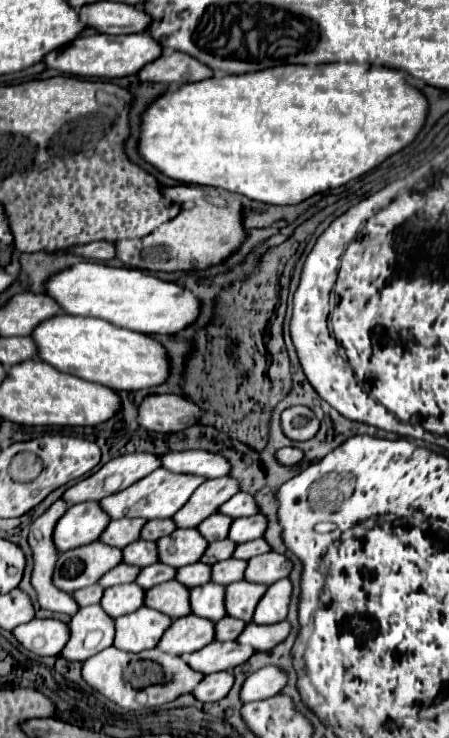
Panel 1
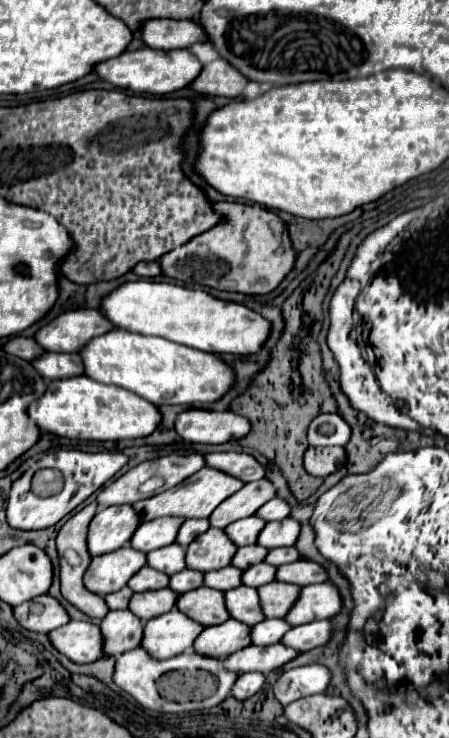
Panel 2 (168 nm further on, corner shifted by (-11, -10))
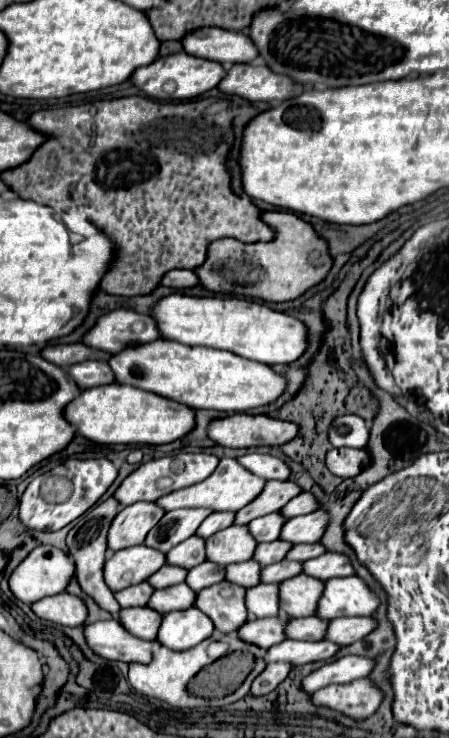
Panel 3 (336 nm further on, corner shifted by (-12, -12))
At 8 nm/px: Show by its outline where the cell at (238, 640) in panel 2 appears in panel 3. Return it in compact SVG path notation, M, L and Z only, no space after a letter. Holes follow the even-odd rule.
M272 616L272 618L252 618L248 620L240 630L238 636L242 640L248 640L260 648L272 648L272 644L280 644L286 638L286 624L288 616Z

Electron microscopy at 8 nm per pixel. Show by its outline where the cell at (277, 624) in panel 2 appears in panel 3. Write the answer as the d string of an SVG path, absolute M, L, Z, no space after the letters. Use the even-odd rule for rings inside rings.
M308 616L308 618L292 618L286 628L286 636L294 640L324 640L328 630L326 618L320 620L320 616Z

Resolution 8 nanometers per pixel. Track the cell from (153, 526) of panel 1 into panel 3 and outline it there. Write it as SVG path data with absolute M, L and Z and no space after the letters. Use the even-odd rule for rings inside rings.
M214 512L212 516L208 516L208 520L204 520L204 524L198 528L198 536L202 538L210 538L212 534L228 528L234 524L234 512Z

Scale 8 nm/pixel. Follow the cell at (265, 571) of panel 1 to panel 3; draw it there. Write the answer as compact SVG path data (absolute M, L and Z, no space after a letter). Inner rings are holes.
M326 552L324 556L312 558L304 562L304 574L314 576L318 580L330 580L330 578L346 578L354 574L354 568L350 564L350 558L346 554Z

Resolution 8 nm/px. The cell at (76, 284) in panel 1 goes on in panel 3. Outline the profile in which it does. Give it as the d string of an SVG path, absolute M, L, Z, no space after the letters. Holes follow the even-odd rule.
M172 294L154 306L152 318L158 320L158 328L168 340L176 340L186 346L228 350L264 364L296 362L308 348L308 328L302 320L244 298L194 298Z

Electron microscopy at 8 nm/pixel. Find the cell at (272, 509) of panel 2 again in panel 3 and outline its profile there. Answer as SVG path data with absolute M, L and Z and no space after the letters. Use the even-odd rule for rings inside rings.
M302 492L300 496L292 498L280 512L286 516L286 518L292 518L292 516L300 516L300 514L308 514L308 512L316 512L318 508L322 508L322 502L310 494L310 492Z

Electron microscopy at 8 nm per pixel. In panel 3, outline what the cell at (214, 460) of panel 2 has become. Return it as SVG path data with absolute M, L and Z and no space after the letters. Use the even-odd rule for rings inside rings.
M246 454L238 460L240 464L244 464L244 468L254 472L256 476L264 476L266 480L288 480L292 474L290 466L284 460L270 454Z

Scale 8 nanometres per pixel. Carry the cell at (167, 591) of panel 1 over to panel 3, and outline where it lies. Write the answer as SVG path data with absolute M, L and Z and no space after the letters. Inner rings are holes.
M224 580L220 584L200 590L196 598L196 606L212 618L216 630L230 634L230 632L238 632L238 628L248 620L244 596L246 596L246 588Z

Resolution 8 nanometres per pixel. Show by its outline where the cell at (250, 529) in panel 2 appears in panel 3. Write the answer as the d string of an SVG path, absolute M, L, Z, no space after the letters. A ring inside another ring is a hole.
M280 512L276 514L268 514L268 516L262 516L262 518L256 518L248 524L252 536L256 536L258 542L274 542L280 538L280 532L282 532L282 526L288 522L286 516L282 516Z

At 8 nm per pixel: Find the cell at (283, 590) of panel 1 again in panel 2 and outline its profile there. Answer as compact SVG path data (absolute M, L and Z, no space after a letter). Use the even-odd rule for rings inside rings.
M323 582L323 584L309 584L301 588L299 598L283 618L291 626L309 624L313 620L325 620L339 612L341 608L341 596L335 586Z

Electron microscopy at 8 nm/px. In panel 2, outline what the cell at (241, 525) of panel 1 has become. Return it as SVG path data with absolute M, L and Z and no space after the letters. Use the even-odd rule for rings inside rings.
M285 518L281 522L267 522L265 528L259 532L257 544L269 550L279 546L293 546L297 536L299 536L299 522L293 522L293 518Z

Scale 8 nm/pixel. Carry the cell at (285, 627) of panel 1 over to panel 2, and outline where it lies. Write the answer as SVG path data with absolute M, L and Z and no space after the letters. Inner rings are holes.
M317 620L311 624L291 628L279 642L287 648L297 650L297 652L307 652L311 648L327 644L331 632L333 632L333 628L331 628L329 620Z

